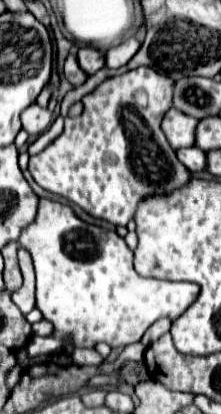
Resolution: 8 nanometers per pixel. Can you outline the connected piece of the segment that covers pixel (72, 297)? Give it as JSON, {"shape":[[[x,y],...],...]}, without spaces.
{"shape":[[[42,197],[42,199],[38,201],[38,211],[36,211],[36,217],[34,217],[32,225],[28,225],[28,227],[24,229],[24,233],[20,235],[20,247],[24,247],[26,251],[30,251],[32,259],[34,259],[34,269],[36,269],[36,307],[40,309],[40,313],[44,315],[44,319],[48,319],[48,321],[54,325],[54,329],[56,329],[54,335],[50,335],[50,337],[32,337],[32,339],[30,339],[30,343],[28,343],[28,347],[26,347],[30,357],[38,357],[38,355],[48,355],[48,353],[60,351],[62,345],[64,345],[66,335],[74,341],[74,347],[94,347],[94,345],[100,343],[100,341],[108,343],[110,347],[126,347],[126,345],[130,345],[130,343],[140,341],[140,337],[144,335],[144,329],[148,329],[148,327],[150,327],[154,321],[158,321],[160,317],[170,317],[170,319],[180,317],[180,315],[196,301],[196,297],[198,297],[198,293],[200,293],[200,287],[198,287],[196,283],[190,283],[190,281],[162,281],[162,279],[154,279],[154,277],[140,277],[140,275],[134,271],[134,267],[132,267],[132,251],[128,249],[128,245],[124,243],[124,239],[122,239],[116,231],[106,231],[106,229],[100,229],[100,227],[96,227],[96,225],[88,225],[88,223],[84,223],[82,219],[78,219],[78,217],[74,215],[74,211],[72,211],[68,205],[58,203],[58,201],[52,201],[52,199],[44,199],[44,197]]]}

